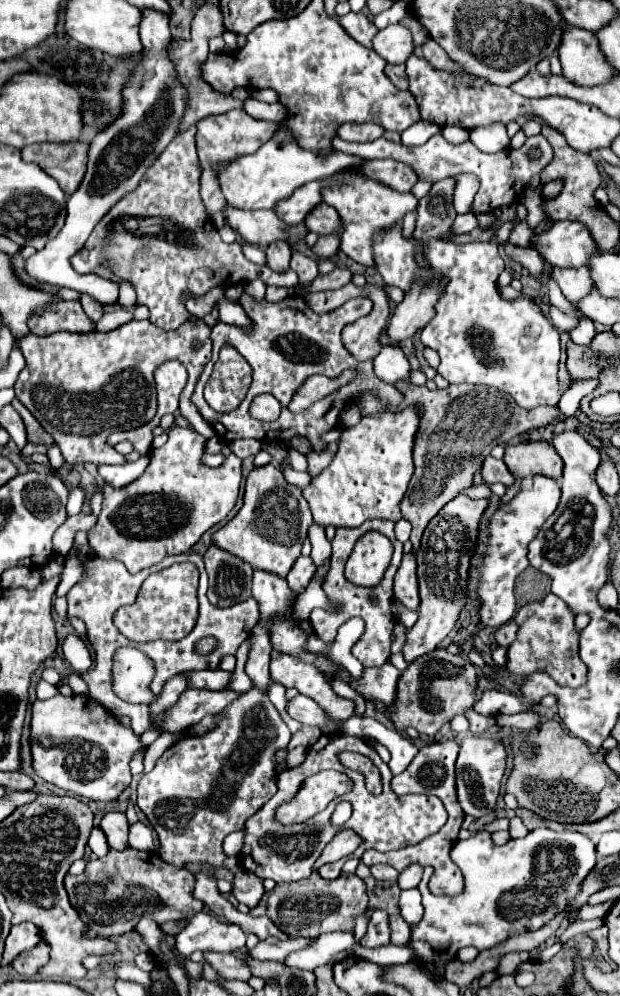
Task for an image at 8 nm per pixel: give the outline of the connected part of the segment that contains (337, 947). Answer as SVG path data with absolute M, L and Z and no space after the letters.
M336 931L336 933L320 935L308 949L292 953L286 959L286 965L298 967L298 969L316 969L320 965L332 963L334 953L350 949L350 947L354 947L354 935L350 931Z

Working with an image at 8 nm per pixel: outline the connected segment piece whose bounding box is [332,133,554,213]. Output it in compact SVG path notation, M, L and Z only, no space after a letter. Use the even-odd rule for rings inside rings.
M440 133L430 137L424 145L420 147L406 147L406 145L398 145L398 143L392 143L384 137L376 139L376 141L368 141L368 143L346 143L346 141L340 141L338 137L332 139L332 147L342 151L343 153L350 155L358 155L358 157L368 157L368 159L386 159L386 157L392 157L392 159L400 159L402 163L410 165L418 179L422 181L432 181L432 179L442 179L442 177L448 177L448 175L460 175L460 173L472 173L480 179L480 189L476 193L476 199L472 204L472 211L474 213L492 213L504 205L510 205L514 203L520 193L524 191L526 183L540 175L540 171L552 163L554 159L554 151L550 147L550 143L546 141L544 135L534 135L534 137L528 137L526 143L522 145L522 149L502 149L498 153L484 153L480 151L472 141L464 141L464 143L450 143L446 141ZM532 147L538 147L542 151L542 157L536 159L536 161L530 161L528 159L528 151Z

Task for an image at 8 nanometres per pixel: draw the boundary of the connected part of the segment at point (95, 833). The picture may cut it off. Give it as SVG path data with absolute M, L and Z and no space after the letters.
M94 827L94 829L92 829L92 835L90 835L88 845L90 845L90 849L92 849L98 857L104 857L104 855L110 851L110 847L108 847L108 843L106 843L106 835L102 833L100 827Z

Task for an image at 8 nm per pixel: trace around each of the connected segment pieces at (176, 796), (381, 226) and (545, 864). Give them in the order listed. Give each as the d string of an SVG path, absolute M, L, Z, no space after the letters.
M254 571L252 597L258 601L260 619L252 629L252 651L246 661L246 673L256 687L246 691L236 703L232 703L232 707L222 711L214 731L174 743L158 759L154 771L144 773L138 783L136 803L158 833L158 855L176 867L198 863L226 867L232 873L240 871L240 859L226 855L222 849L224 837L232 831L244 829L246 819L276 793L278 773L272 767L272 751L288 745L290 729L268 699L268 663L272 643L270 633L264 627L264 619L280 613L294 625L300 625L300 621L294 617L296 595L290 591L286 579L268 575L266 571Z
M348 179L348 183L336 183L336 187L328 187L328 191L324 191L324 203L332 205L342 217L344 233L340 249L350 259L366 267L376 267L372 255L372 237L396 225L406 213L418 209L418 199L412 193L400 195L398 191L388 191L388 187L380 187L378 183L370 183L366 179Z
M538 827L530 831L522 839L510 839L506 845L498 847L492 843L490 833L480 831L464 841L456 841L452 847L452 861L460 867L464 873L464 893L458 897L436 897L428 891L428 879L432 875L432 867L424 867L424 877L418 885L422 893L422 905L426 909L424 919L412 927L410 947L416 951L416 959L426 971L432 971L434 975L442 975L444 965L452 961L458 953L458 949L474 945L480 951L492 949L512 937L514 933L526 933L536 931L544 927L550 919L554 919L558 913L564 913L570 905L570 901L580 893L580 883L588 877L592 867L596 865L596 845L578 831L552 831L548 827Z

